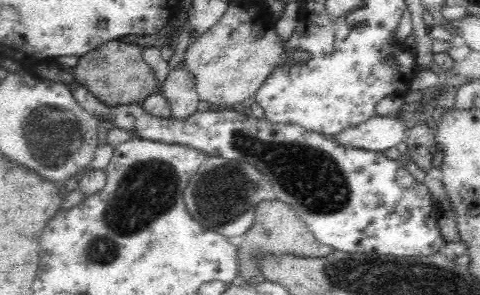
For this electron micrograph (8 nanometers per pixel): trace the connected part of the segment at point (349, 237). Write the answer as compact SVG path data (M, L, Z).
M75 80L66 85L76 103L95 117L110 118L121 130L136 132L143 139L162 141L193 147L208 156L220 156L229 160L247 160L257 167L269 180L275 196L291 206L303 219L316 241L333 250L346 253L390 255L394 257L428 257L439 253L446 240L436 225L436 201L426 185L416 181L406 164L391 161L382 152L344 148L334 142L333 136L306 131L292 124L268 123L265 118L257 120L243 116L239 108L225 109L219 113L210 110L196 112L186 120L160 119L148 115L139 104L122 107L106 107Z

